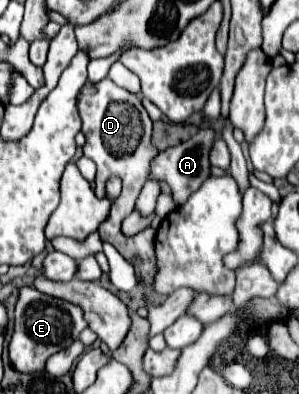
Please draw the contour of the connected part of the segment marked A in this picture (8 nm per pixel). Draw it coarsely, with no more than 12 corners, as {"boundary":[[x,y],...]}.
{"boundary":[[217,132],[163,150],[149,178],[183,204],[209,176]]}

